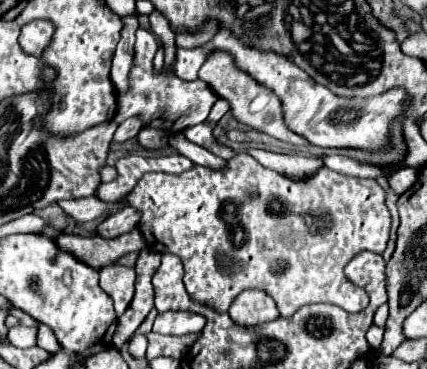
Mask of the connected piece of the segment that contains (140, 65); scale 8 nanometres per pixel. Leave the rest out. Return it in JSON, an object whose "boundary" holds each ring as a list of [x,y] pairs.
{"boundary":[[[136,31],[136,49],[134,61],[128,73],[128,91],[118,93],[118,107],[114,121],[122,123],[130,117],[138,117],[146,127],[154,127],[166,133],[180,133],[188,127],[204,123],[212,105],[218,101],[218,95],[204,81],[182,81],[168,67],[154,69],[154,53],[158,49],[156,37],[146,31]]]}

